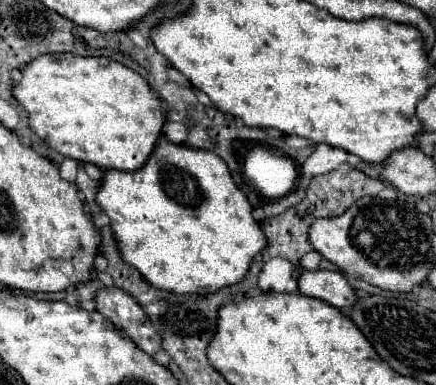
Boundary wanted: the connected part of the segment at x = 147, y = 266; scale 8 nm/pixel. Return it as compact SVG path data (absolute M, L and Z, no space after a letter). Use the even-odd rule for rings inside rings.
M161 140L151 158L137 172L105 170L97 202L111 218L123 260L135 266L149 284L173 294L217 292L241 282L253 258L261 254L267 244L261 224L253 218L253 206L247 196L233 182L227 164L209 150L195 150Z

